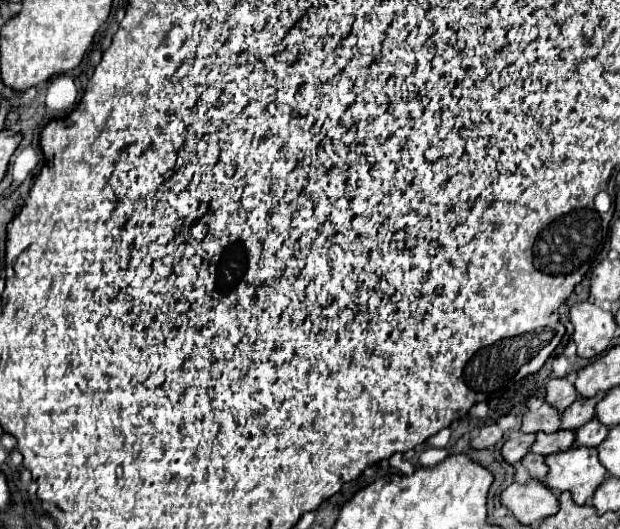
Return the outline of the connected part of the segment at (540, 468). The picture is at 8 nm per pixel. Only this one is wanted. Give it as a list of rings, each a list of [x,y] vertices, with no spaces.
[[[528,452],[528,454],[522,458],[522,462],[524,462],[524,466],[530,470],[530,476],[532,476],[532,478],[544,480],[544,476],[548,474],[546,456],[540,456],[540,454],[534,454],[534,452]]]

